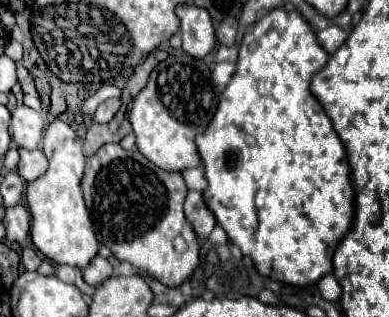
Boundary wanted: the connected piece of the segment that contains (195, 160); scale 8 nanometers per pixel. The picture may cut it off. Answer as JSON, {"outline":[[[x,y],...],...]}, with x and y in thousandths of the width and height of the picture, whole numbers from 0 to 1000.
{"outline":[[[437,161],[437,174],[401,205],[380,268],[350,300],[334,350],[334,388],[350,426],[355,476],[422,539],[473,539],[514,527],[519,502],[499,432],[524,420],[555,356],[566,287],[540,243],[524,192],[504,192],[473,161]]]}

